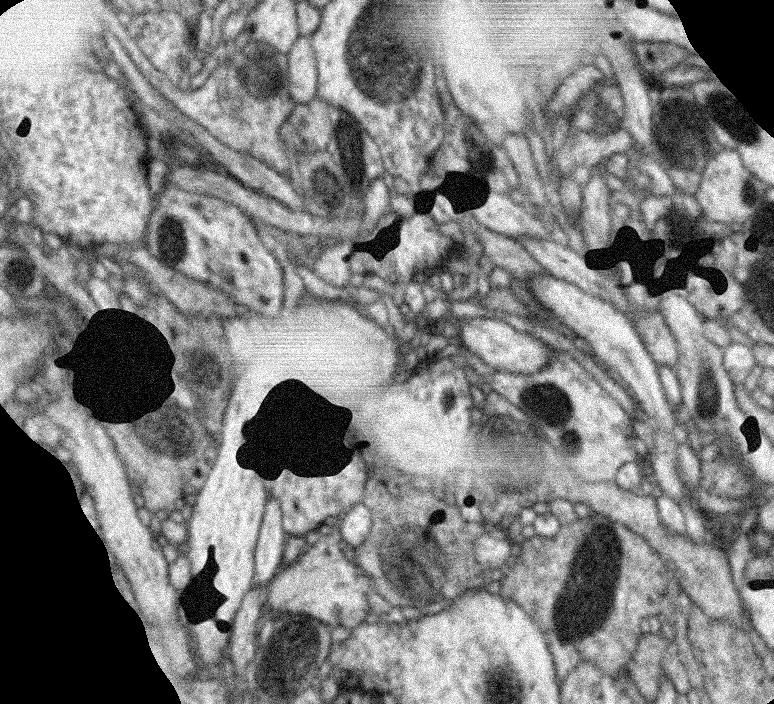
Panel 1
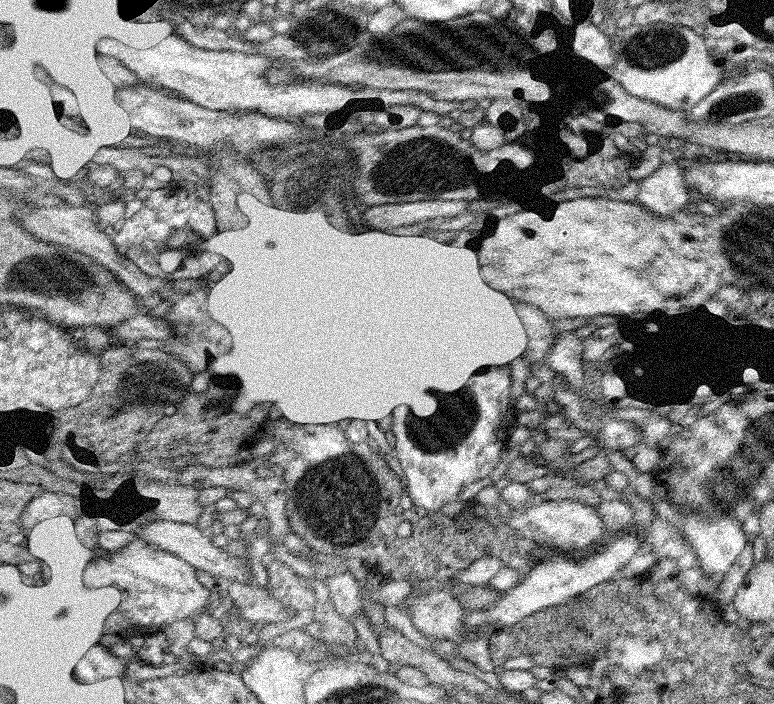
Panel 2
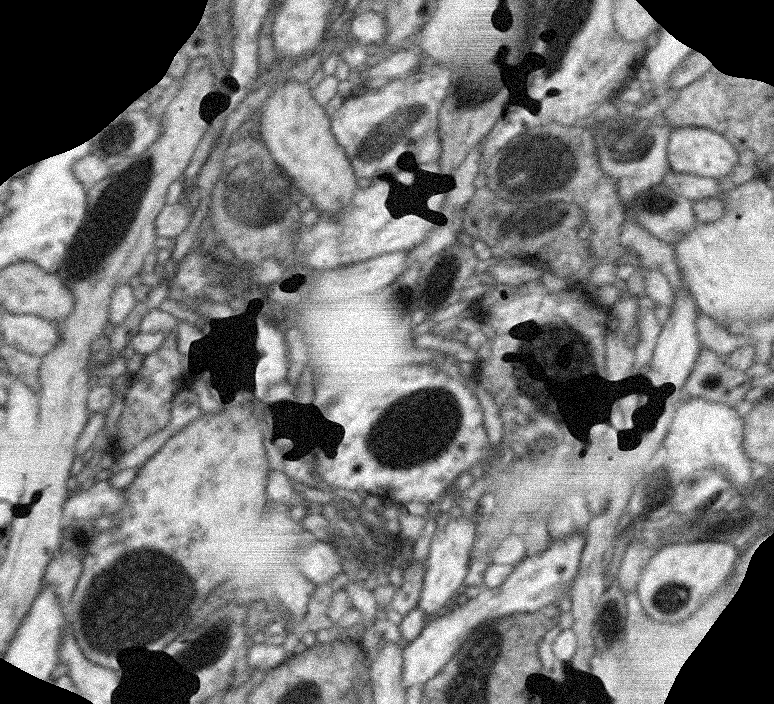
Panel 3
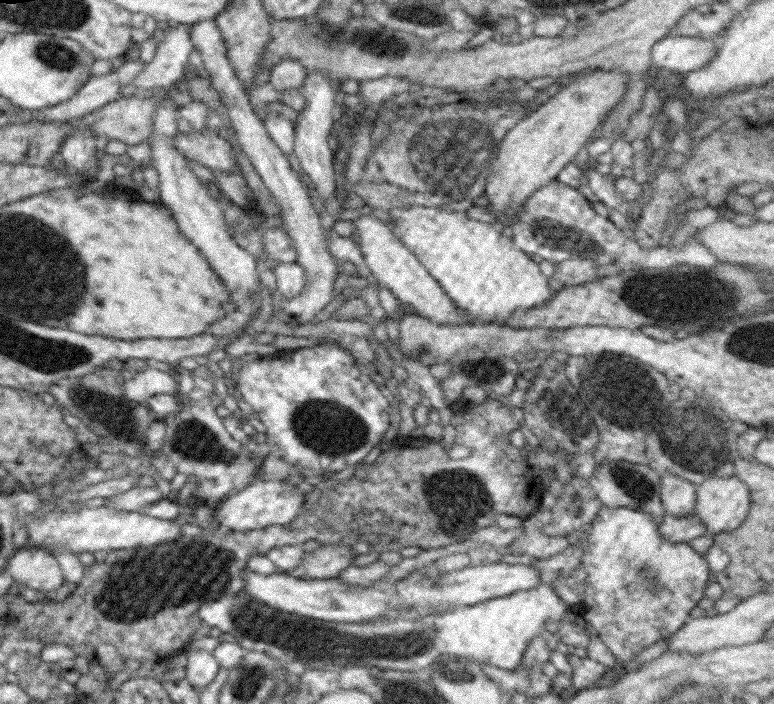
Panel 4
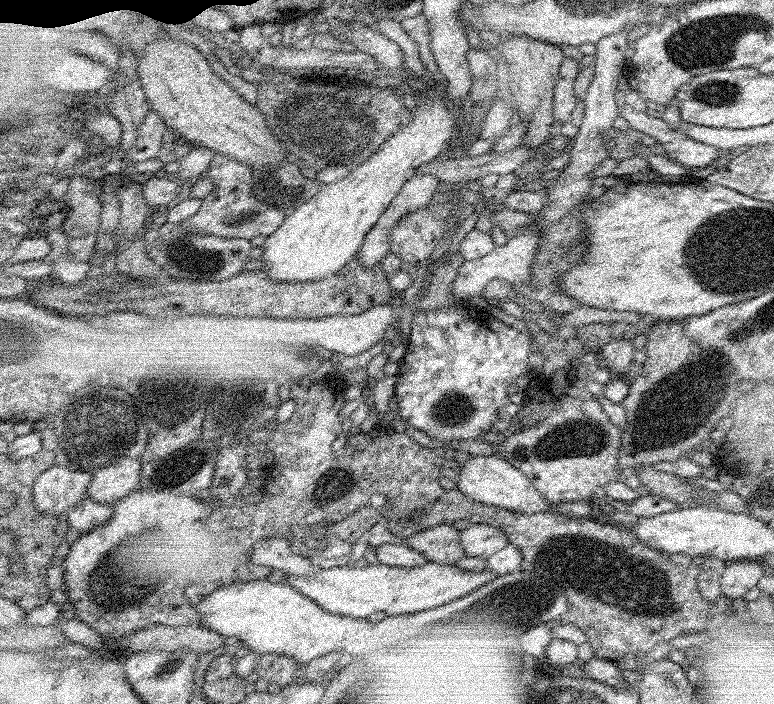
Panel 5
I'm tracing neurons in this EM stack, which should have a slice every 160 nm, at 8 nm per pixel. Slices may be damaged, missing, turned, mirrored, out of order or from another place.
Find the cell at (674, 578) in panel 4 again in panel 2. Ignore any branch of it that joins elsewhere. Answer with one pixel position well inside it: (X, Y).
(132, 593)

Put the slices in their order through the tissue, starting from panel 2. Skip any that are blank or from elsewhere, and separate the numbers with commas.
2, 3, 4, 5, 1

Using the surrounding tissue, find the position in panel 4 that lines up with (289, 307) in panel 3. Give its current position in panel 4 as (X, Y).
(376, 264)

